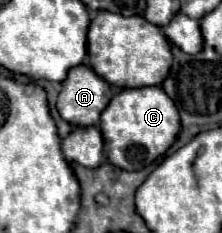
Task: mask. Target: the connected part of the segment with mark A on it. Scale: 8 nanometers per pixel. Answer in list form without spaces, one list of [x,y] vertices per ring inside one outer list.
[[[90,67],[70,69],[58,95],[58,113],[72,127],[98,125],[100,113],[112,99],[112,87]]]

